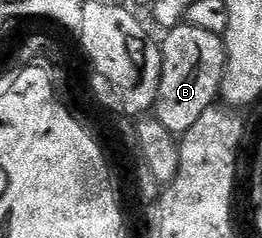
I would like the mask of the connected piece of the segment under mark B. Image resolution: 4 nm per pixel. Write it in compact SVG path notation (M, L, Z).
M185 21L165 32L166 40L160 44L162 72L158 99L152 111L175 137L180 137L204 114L204 109L215 106L222 89L222 78L226 72L226 45L223 36L196 29L196 25Z

